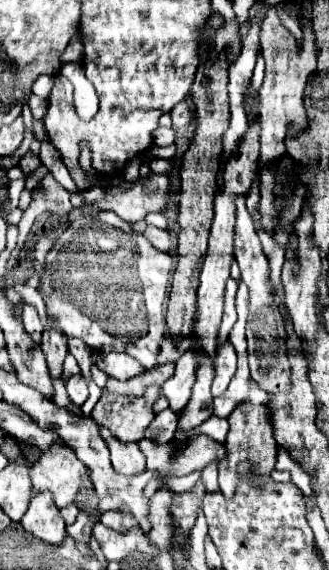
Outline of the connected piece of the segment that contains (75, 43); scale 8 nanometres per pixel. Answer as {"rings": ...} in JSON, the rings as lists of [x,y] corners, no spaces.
{"rings":[[[75,35],[69,41],[69,47],[65,49],[65,55],[61,55],[61,63],[69,63],[69,61],[81,61],[83,59],[83,47],[81,47],[81,37]]]}

